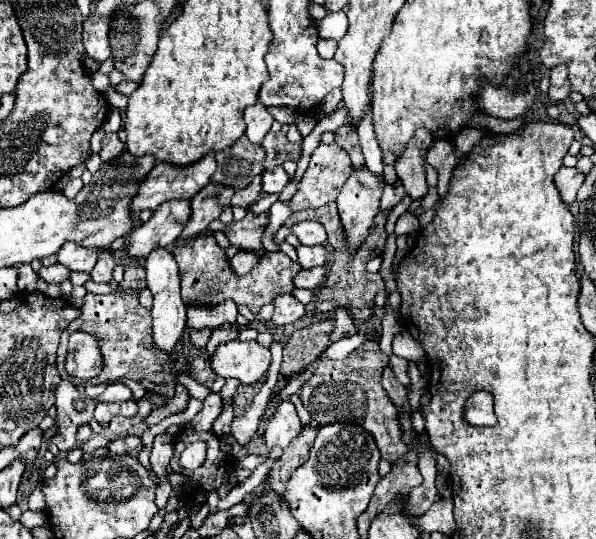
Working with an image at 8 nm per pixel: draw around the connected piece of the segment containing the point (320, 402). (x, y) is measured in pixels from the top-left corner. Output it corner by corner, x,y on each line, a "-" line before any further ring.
366,342
358,346
346,360
318,360
318,368
312,378
300,388
300,400
310,412
312,420
318,424
332,422
356,422
364,426
380,448
382,458
396,462
406,452
406,442
402,440
398,410
390,402
386,390
382,390
382,370
388,366
388,356
380,350
378,342

